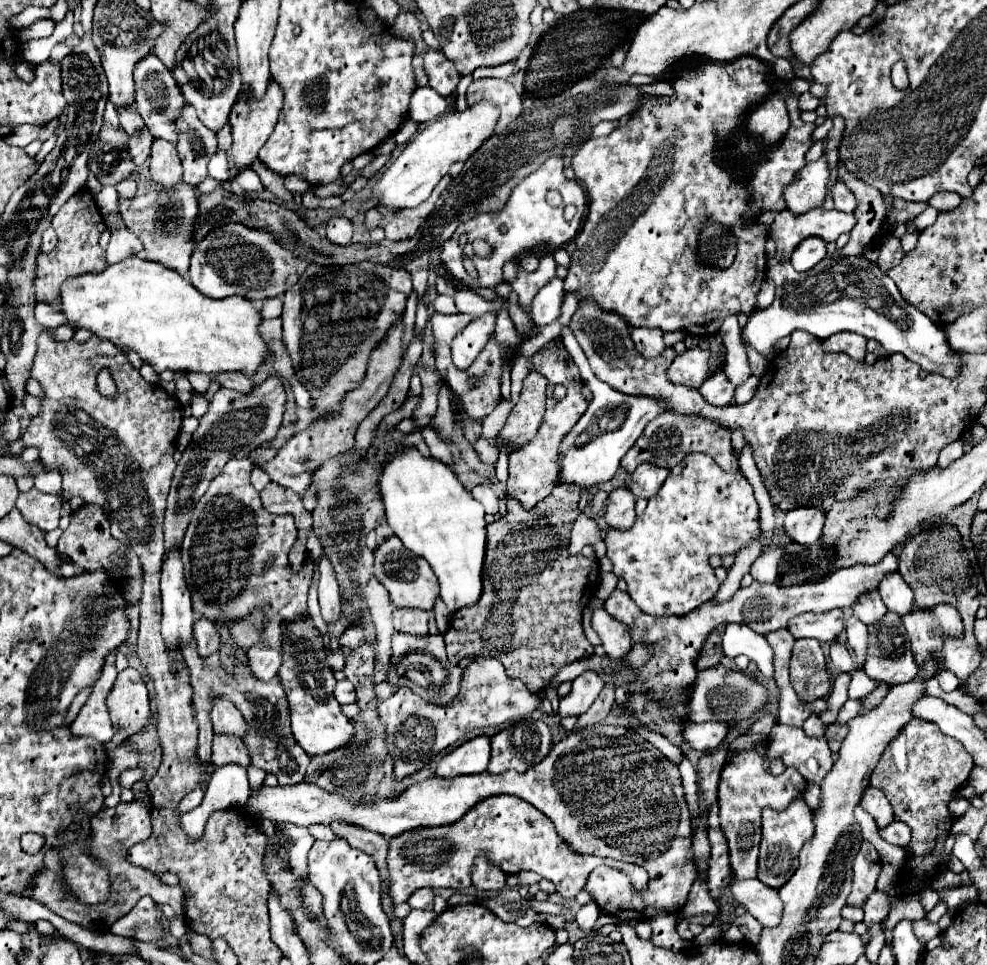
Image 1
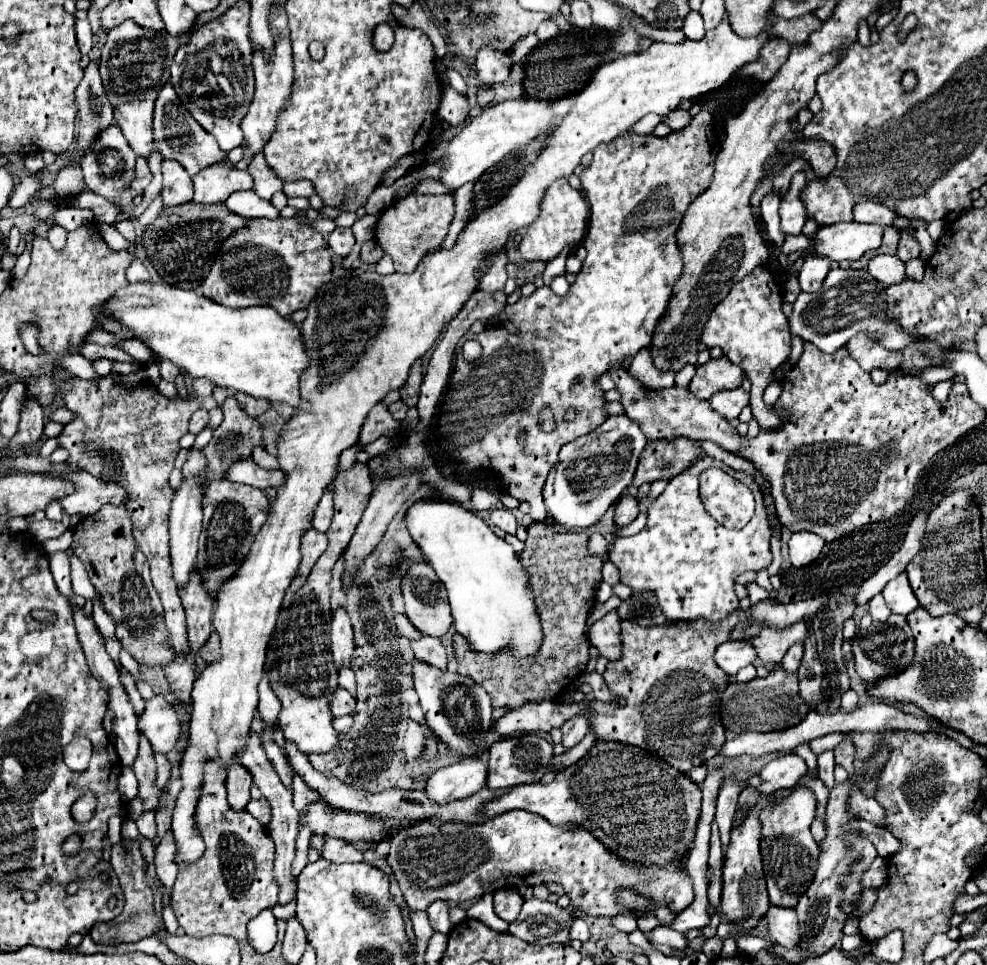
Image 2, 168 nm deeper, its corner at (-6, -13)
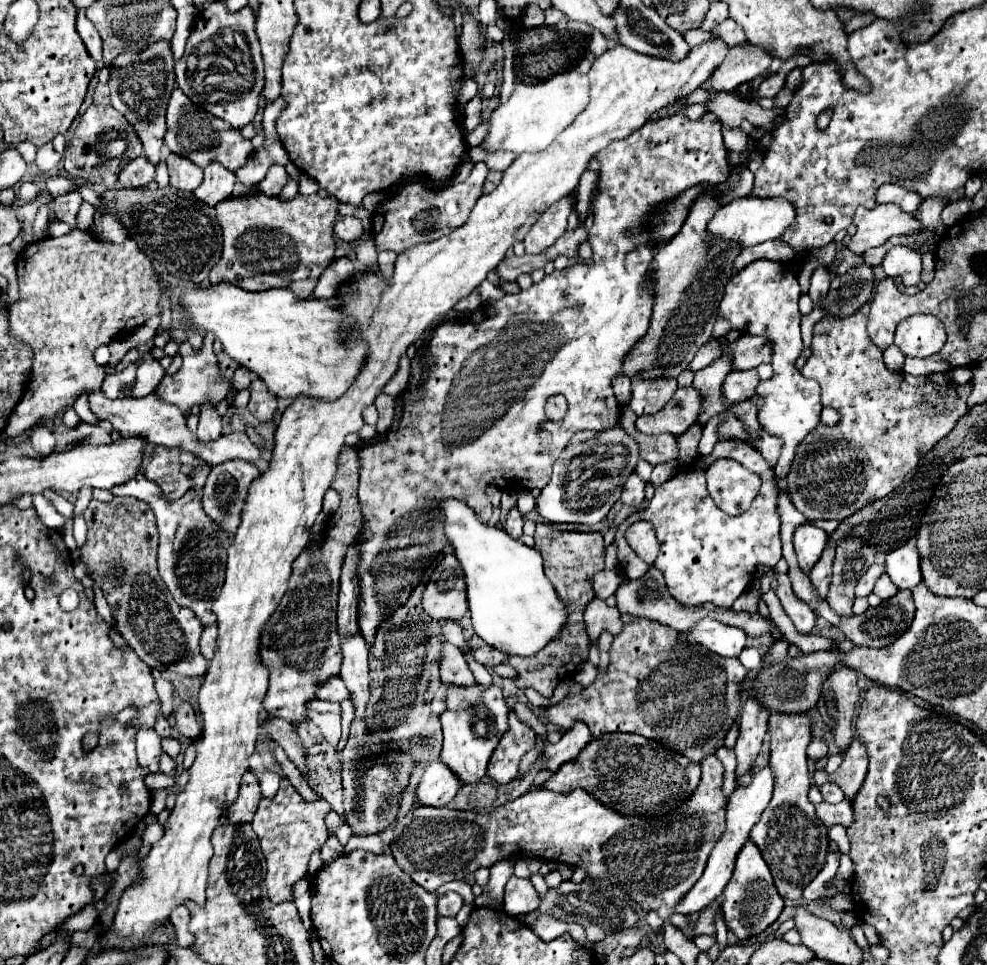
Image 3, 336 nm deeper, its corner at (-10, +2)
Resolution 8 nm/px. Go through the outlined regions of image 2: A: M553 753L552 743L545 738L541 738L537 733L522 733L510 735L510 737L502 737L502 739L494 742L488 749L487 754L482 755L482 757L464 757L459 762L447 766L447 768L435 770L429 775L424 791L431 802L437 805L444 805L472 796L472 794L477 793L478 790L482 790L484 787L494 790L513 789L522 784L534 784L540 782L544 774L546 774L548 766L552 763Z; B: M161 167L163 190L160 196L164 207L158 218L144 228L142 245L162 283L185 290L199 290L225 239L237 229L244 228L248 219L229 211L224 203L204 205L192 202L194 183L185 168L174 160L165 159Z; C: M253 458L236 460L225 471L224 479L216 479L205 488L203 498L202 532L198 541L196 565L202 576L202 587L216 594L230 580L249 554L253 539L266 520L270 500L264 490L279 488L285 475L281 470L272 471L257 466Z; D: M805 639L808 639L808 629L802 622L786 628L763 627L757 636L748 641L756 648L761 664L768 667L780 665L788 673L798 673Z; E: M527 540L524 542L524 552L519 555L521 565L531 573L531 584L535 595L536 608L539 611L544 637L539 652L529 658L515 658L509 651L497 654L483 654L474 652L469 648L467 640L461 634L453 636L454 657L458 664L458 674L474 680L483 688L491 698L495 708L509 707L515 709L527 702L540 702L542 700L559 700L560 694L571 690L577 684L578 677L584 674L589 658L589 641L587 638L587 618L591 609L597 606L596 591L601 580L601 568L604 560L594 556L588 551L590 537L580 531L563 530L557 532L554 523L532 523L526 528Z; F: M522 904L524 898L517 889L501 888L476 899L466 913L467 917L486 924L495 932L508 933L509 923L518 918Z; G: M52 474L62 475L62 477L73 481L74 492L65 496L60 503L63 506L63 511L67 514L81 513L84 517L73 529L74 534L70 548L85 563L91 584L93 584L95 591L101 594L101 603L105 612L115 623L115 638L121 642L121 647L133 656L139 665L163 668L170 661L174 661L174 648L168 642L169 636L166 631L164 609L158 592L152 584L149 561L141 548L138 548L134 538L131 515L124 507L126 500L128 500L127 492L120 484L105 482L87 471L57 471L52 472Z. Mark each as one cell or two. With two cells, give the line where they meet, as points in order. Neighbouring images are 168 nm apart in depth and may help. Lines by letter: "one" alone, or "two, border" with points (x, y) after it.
A: two, border (487, 754), (487, 770), (486, 786)
B: two, border (191, 201), (177, 204), (164, 206)
C: two, border (224, 479), (246, 483), (263, 491)
D: two, border (803, 643), (794, 643), (784, 653), (781, 664)
E: one
F: two, border (494, 893), (494, 911), (508, 923)
G: two, border (123, 506), (107, 503), (92, 514), (84, 517)

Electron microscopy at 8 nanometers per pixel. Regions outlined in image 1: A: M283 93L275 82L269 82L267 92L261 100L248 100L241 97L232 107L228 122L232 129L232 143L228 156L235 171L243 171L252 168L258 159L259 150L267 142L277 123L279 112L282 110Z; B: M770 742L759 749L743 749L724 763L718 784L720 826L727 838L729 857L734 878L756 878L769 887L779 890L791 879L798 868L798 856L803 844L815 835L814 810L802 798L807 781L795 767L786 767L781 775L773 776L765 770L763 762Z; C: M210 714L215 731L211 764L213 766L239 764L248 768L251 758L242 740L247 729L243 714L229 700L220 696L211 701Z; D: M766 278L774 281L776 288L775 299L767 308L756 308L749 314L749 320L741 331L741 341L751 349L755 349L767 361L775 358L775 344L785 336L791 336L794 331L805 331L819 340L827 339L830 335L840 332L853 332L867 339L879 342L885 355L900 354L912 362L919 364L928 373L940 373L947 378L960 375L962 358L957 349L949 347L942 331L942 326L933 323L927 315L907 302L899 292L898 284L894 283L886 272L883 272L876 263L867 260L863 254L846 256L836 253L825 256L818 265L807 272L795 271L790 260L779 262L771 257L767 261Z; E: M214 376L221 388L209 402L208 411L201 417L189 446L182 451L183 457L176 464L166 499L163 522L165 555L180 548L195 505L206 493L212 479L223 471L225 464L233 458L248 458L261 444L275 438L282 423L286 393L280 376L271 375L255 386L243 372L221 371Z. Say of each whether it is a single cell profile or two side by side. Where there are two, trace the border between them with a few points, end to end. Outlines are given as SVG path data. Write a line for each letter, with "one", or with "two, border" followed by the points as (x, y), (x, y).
A: one
B: two, border (801, 797), (796, 797), (782, 810), (766, 807), (761, 812), (756, 877)
C: two, border (215, 734), (233, 734), (241, 738)
D: one
E: two, border (253, 385), (245, 393), (221, 386)

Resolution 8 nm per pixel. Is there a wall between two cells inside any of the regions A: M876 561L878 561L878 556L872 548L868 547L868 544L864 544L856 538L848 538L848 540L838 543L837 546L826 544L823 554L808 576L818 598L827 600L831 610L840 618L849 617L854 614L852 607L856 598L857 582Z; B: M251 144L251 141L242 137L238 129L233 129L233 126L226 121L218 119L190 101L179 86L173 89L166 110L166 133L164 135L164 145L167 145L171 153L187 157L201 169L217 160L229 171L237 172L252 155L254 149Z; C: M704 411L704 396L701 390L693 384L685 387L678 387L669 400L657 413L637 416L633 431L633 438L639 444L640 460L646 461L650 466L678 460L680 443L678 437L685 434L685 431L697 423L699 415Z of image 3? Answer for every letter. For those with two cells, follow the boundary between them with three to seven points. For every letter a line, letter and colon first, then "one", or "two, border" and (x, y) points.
A: two, border (836, 546), (831, 572), (825, 598)
B: one
C: two, border (637, 430), (645, 434), (669, 432), (677, 437)

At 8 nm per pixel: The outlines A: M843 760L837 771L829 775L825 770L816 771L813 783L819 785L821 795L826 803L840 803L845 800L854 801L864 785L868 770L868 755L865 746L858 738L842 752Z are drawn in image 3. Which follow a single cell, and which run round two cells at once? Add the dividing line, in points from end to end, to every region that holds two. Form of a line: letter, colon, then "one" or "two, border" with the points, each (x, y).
A: two, border (819, 786), (826, 781), (834, 782), (840, 788), (844, 797)

